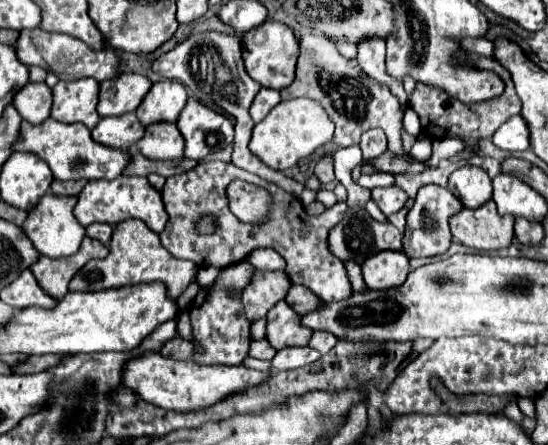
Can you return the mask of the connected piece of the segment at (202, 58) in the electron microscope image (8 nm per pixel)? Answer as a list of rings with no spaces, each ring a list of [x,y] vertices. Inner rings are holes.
[[[215,31],[191,35],[187,41],[179,43],[169,53],[163,53],[161,57],[157,57],[153,63],[153,71],[157,75],[161,75],[163,79],[173,79],[173,81],[183,83],[185,87],[189,87],[189,91],[193,93],[193,97],[197,101],[201,101],[207,107],[219,107],[219,109],[223,109],[223,113],[227,113],[233,119],[235,141],[233,141],[231,163],[235,167],[245,169],[249,173],[255,173],[255,175],[279,185],[281,189],[285,189],[297,197],[301,195],[301,191],[303,191],[301,183],[287,177],[285,173],[269,169],[267,165],[263,165],[263,161],[259,161],[259,157],[255,157],[247,149],[247,143],[251,139],[251,131],[255,127],[255,123],[249,117],[249,107],[251,107],[257,91],[261,89],[261,85],[257,81],[253,81],[245,71],[245,65],[241,59],[241,39],[239,37],[231,37],[231,35],[223,35],[223,33],[215,33]]]

